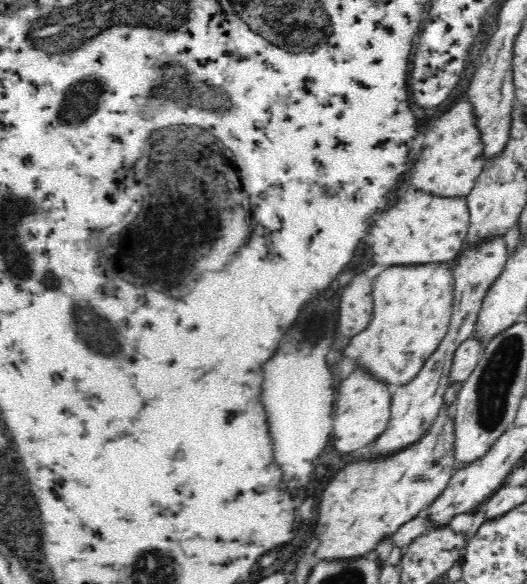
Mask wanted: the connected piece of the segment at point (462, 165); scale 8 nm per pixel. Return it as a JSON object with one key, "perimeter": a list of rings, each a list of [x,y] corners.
{"perimeter":[[[469,99],[458,101],[448,113],[432,123],[426,133],[426,145],[412,169],[412,185],[438,197],[467,196],[475,186],[485,164],[484,144],[477,117]]]}

